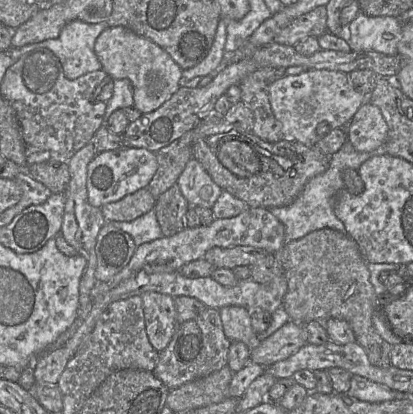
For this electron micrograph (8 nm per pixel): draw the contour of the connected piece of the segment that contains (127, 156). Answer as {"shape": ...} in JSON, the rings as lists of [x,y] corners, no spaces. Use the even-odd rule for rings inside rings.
{"shape":[[[122,147],[97,153],[87,171],[88,202],[97,208],[146,188],[158,168],[156,154],[145,148]]]}

